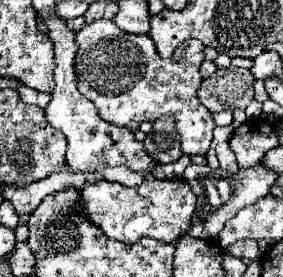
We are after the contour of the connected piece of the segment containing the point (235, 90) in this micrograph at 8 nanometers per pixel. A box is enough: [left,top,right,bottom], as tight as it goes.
[198,68,254,114]

